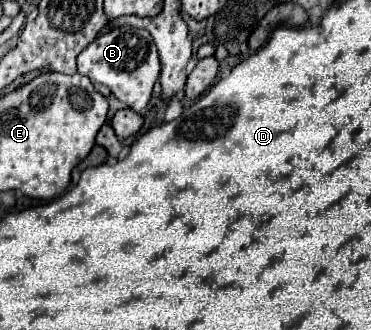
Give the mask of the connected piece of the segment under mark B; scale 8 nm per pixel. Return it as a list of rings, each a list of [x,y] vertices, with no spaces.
[[[134,26],[114,28],[108,32],[102,32],[94,42],[90,42],[82,50],[82,54],[78,56],[78,72],[82,76],[88,76],[94,84],[98,82],[98,84],[108,86],[120,102],[140,112],[146,108],[154,82],[160,74],[158,50],[148,30],[134,28]]]

